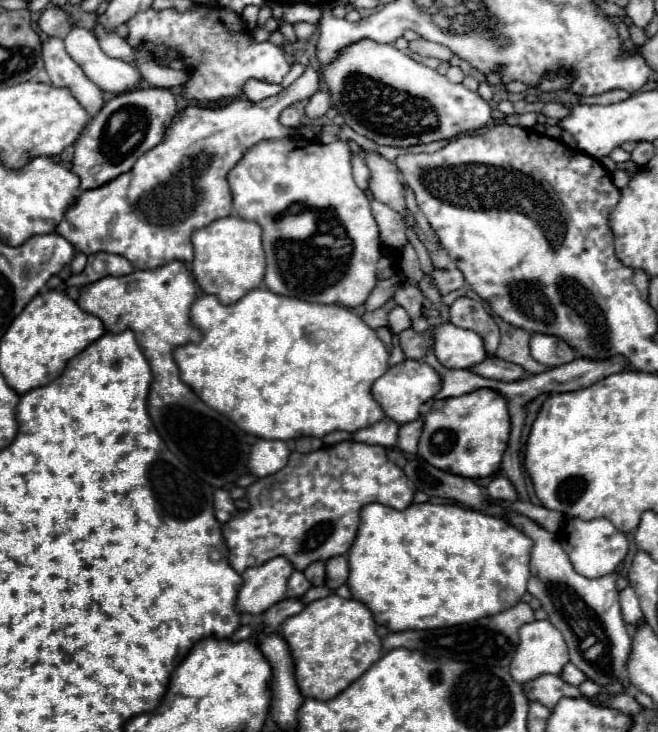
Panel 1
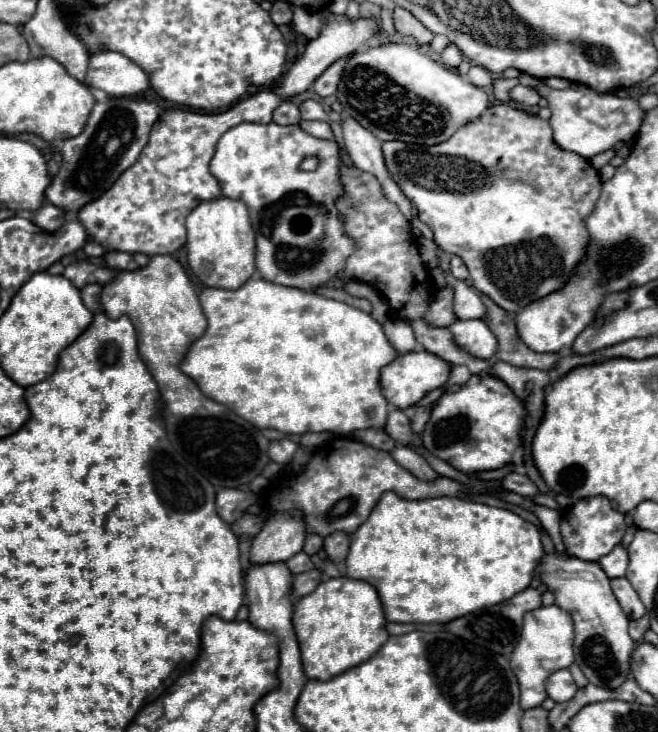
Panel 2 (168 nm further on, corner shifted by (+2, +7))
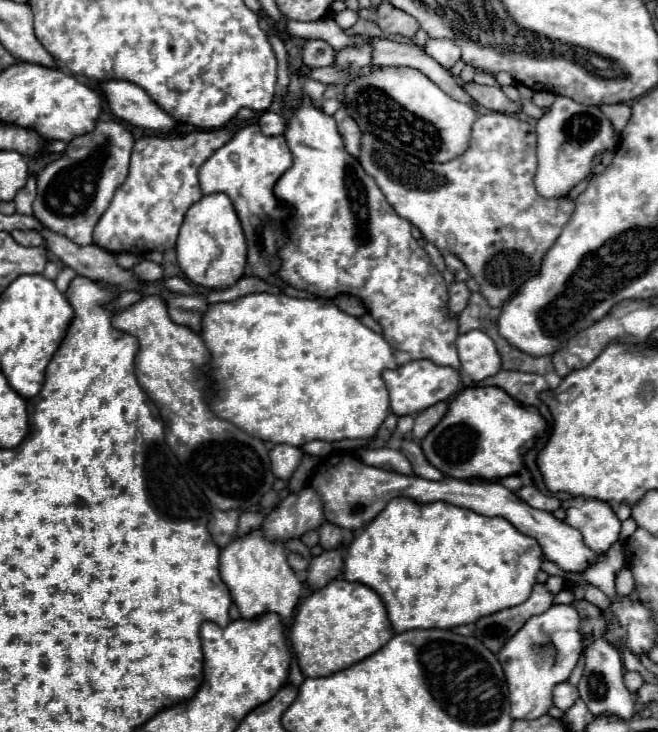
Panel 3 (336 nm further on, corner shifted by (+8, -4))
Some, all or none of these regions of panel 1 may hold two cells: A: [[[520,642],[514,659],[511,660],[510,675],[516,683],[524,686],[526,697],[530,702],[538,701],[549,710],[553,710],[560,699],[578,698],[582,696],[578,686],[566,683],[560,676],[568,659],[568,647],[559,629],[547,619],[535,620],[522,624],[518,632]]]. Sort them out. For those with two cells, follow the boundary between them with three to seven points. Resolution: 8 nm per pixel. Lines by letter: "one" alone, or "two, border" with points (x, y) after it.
A: two, border (559, 675), (553, 673), (540, 674), (523, 685)

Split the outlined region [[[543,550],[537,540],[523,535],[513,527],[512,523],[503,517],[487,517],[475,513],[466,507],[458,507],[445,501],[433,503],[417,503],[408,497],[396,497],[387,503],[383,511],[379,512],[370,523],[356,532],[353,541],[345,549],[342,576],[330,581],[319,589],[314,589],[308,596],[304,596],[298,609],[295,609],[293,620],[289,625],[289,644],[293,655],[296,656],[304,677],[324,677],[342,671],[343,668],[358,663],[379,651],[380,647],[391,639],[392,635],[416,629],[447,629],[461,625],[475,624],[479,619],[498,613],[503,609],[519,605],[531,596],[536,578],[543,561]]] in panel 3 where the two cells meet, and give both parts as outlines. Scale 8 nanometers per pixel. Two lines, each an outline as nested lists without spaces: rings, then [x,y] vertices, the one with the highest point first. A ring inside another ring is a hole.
[[[396,497],[356,532],[344,552],[342,577],[363,583],[379,594],[395,634],[416,629],[451,630],[527,601],[543,556],[537,540],[517,531],[503,517],[487,517],[440,500],[417,503],[408,497]]]
[[[342,576],[304,596],[289,625],[289,644],[305,678],[342,671],[379,651],[392,635],[395,631],[379,594]]]

